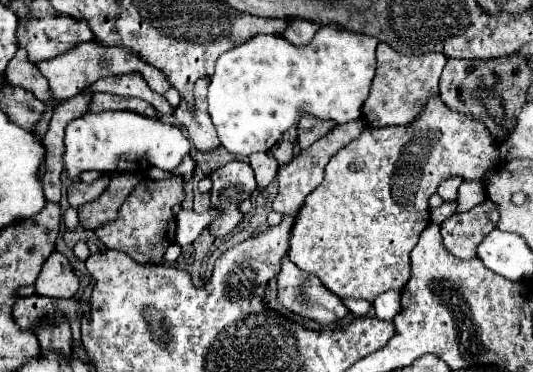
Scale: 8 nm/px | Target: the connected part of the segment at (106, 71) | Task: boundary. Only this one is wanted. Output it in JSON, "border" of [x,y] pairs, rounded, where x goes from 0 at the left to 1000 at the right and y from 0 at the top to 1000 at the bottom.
{"border":[[[167,108],[159,118],[144,118],[144,129],[114,145],[114,151],[103,151],[99,161],[69,167],[69,183],[88,210],[96,258],[107,274],[118,274],[126,263],[156,247],[163,231],[171,231],[186,210],[212,204],[212,199],[242,199],[250,188],[265,194],[268,210],[276,215],[276,226],[283,231],[283,242],[291,242],[298,253],[310,253],[321,237],[317,215],[310,215],[310,204],[302,204],[302,194],[283,183],[283,172],[272,172],[272,161],[265,161],[265,151],[257,151],[257,140],[242,140],[242,129],[189,129],[189,118],[174,118],[174,108]]]}

